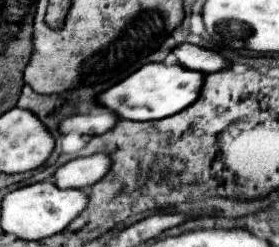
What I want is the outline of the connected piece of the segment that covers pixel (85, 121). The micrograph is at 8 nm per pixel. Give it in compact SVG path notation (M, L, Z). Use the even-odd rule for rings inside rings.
M98 108L90 114L78 114L78 116L70 116L66 120L62 120L60 124L60 132L78 132L78 134L88 134L88 136L96 136L102 132L108 132L108 128L114 128L114 124L120 118L108 110L108 108Z

